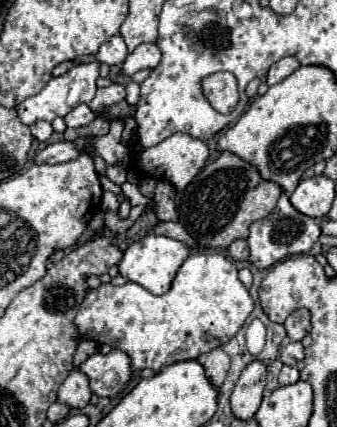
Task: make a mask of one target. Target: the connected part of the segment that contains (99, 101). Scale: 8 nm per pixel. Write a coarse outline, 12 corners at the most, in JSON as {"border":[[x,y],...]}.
{"border":[[119,83],[97,89],[89,103],[93,111],[125,99],[125,87]]}

